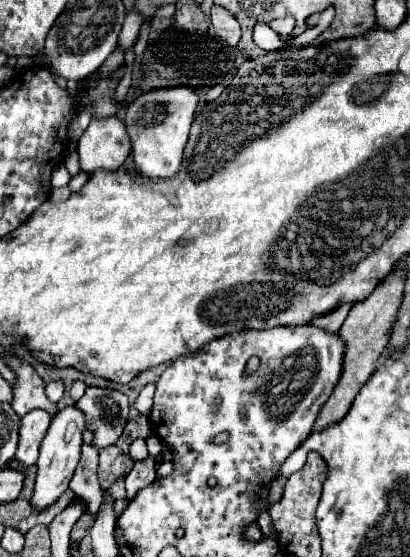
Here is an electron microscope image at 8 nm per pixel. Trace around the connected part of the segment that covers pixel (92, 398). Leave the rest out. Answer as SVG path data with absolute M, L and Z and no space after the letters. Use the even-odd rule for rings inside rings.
M88 387L84 397L74 403L84 413L86 429L94 433L94 447L114 445L128 423L128 397L116 389Z

